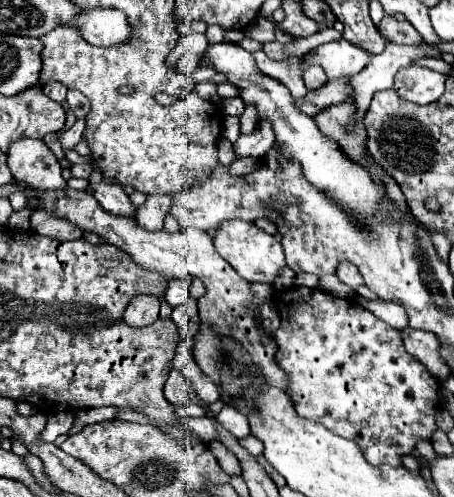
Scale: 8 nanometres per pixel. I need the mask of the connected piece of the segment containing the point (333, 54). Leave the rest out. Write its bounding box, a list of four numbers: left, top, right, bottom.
[305,39,373,79]

